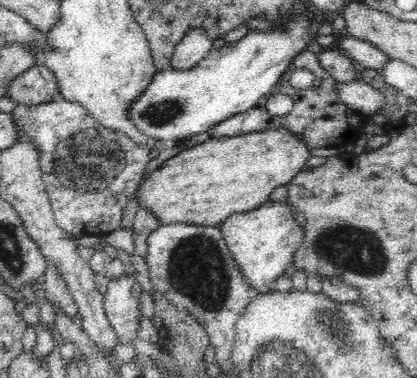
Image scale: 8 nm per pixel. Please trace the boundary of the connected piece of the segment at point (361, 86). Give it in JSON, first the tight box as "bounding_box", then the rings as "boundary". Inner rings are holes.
{"bounding_box":[338,81,384,118],"boundary":[[[362,81],[340,82],[338,93],[344,104],[369,118],[380,113],[384,106],[383,93],[371,84]]]}

